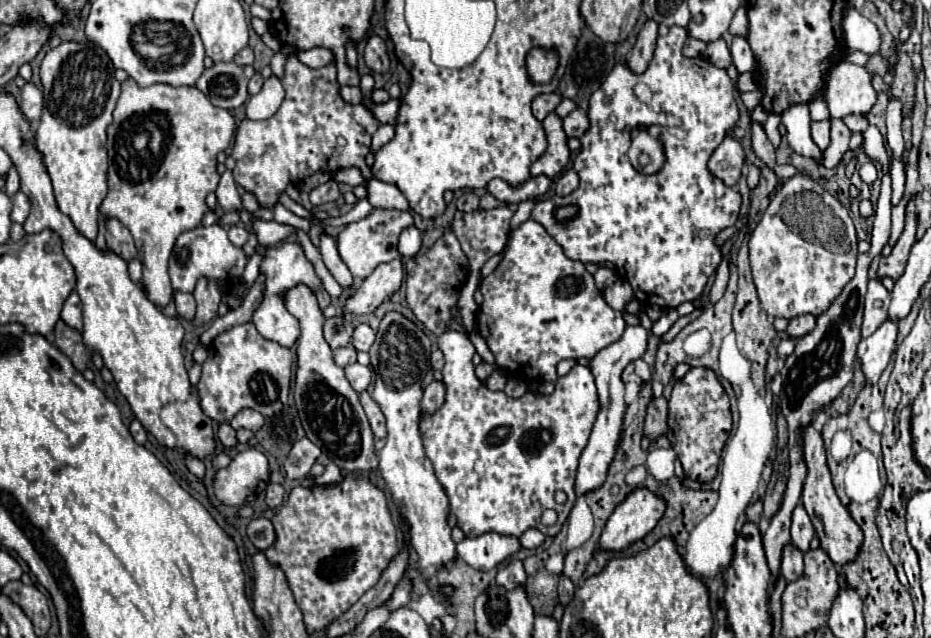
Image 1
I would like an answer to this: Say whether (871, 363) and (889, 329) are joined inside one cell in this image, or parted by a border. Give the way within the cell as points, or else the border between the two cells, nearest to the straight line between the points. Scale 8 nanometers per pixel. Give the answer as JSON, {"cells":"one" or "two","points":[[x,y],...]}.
{"cells":"one","points":[[886,341]]}

